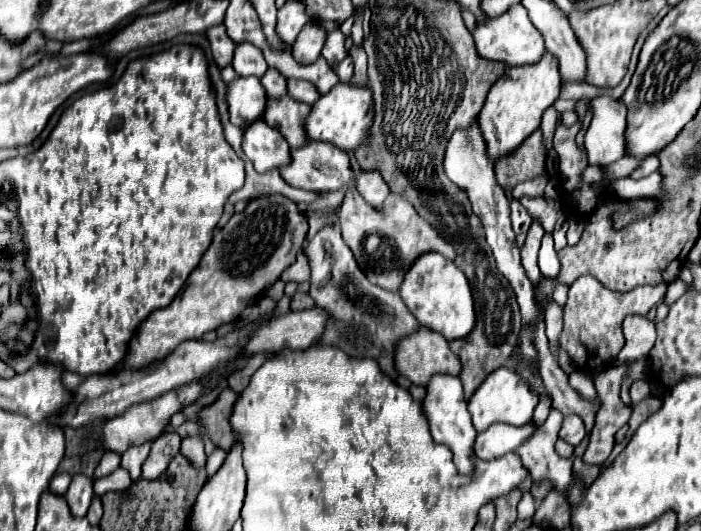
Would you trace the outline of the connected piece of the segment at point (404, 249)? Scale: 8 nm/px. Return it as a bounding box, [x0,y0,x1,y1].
[339,187,455,291]

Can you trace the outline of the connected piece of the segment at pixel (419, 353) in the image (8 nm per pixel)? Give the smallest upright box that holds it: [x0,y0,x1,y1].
[395,327,461,385]

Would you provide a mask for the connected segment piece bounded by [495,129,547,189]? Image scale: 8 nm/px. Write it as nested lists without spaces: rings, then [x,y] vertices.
[[[537,129],[535,133],[531,133],[525,139],[525,143],[521,143],[521,147],[513,155],[499,159],[495,163],[497,183],[503,189],[513,189],[521,181],[543,175],[545,157],[547,157],[547,149],[545,149],[545,141],[543,141],[543,131]]]

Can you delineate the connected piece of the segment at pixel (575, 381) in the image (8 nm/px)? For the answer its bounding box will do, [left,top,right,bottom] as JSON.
[569,371,597,399]

